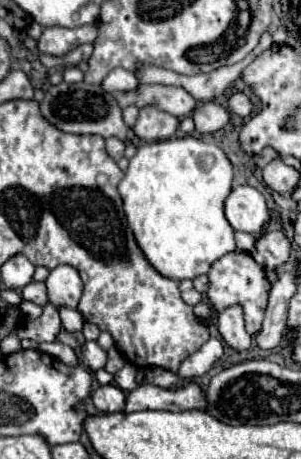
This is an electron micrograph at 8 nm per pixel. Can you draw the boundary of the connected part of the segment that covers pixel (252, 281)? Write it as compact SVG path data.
M227 253L221 259L217 259L211 269L209 269L209 291L207 291L207 301L213 307L215 313L223 313L227 307L241 305L243 307L243 317L245 317L245 329L249 335L255 335L261 331L263 315L267 309L267 299L271 291L271 277L267 271L249 255L249 253Z

